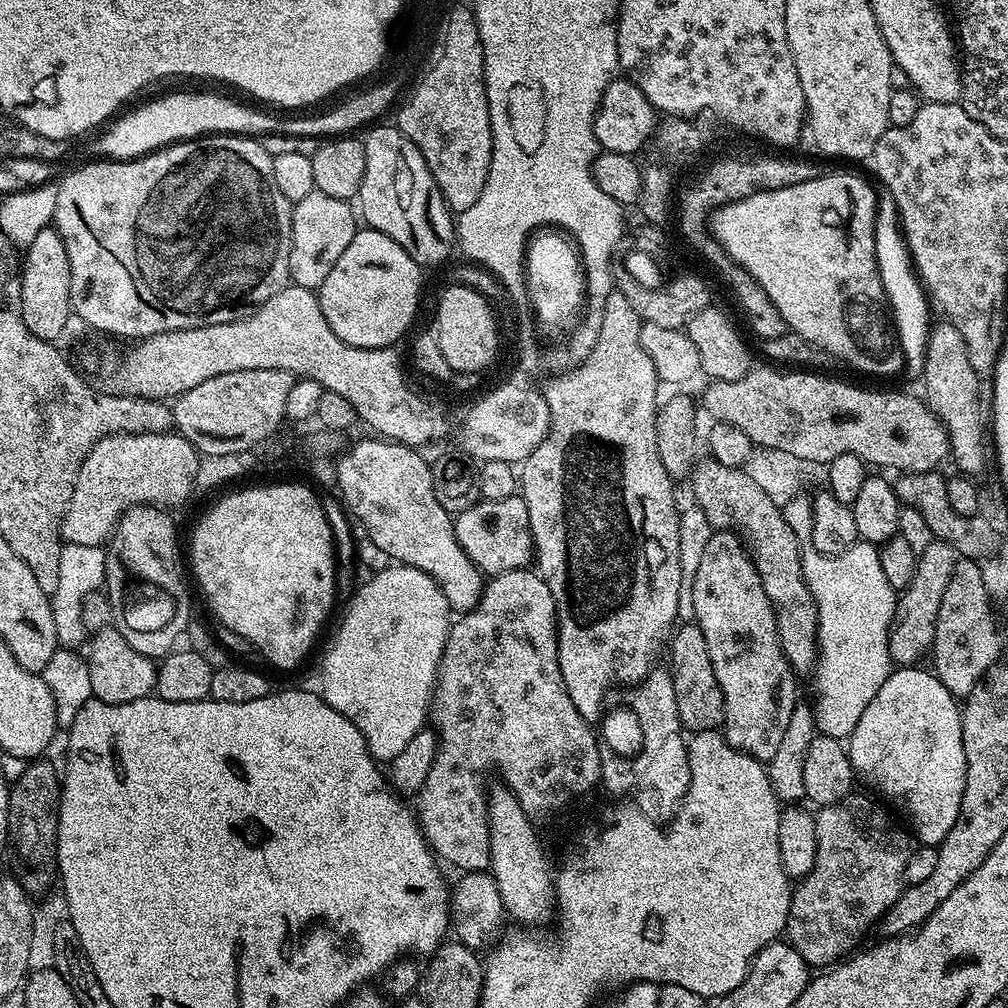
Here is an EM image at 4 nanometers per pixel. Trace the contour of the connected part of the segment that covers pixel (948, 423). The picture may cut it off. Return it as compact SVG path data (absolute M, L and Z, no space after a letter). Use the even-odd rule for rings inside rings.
M941 322L928 333L926 358L924 359L923 399L948 435L951 463L956 463L961 473L969 478L980 478L988 468L990 444L984 441L984 416L980 413L980 384L982 378L970 366L970 354L966 354L966 342L953 324Z

